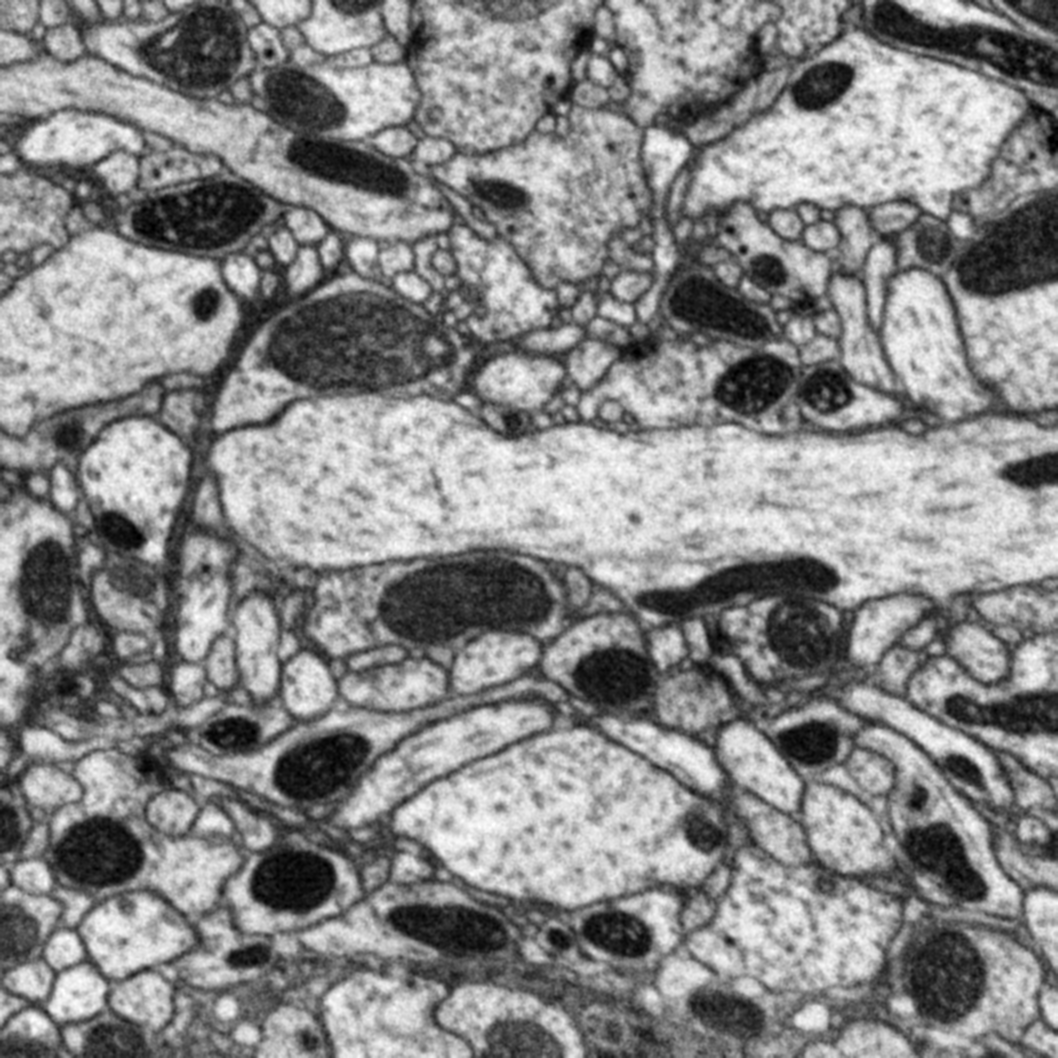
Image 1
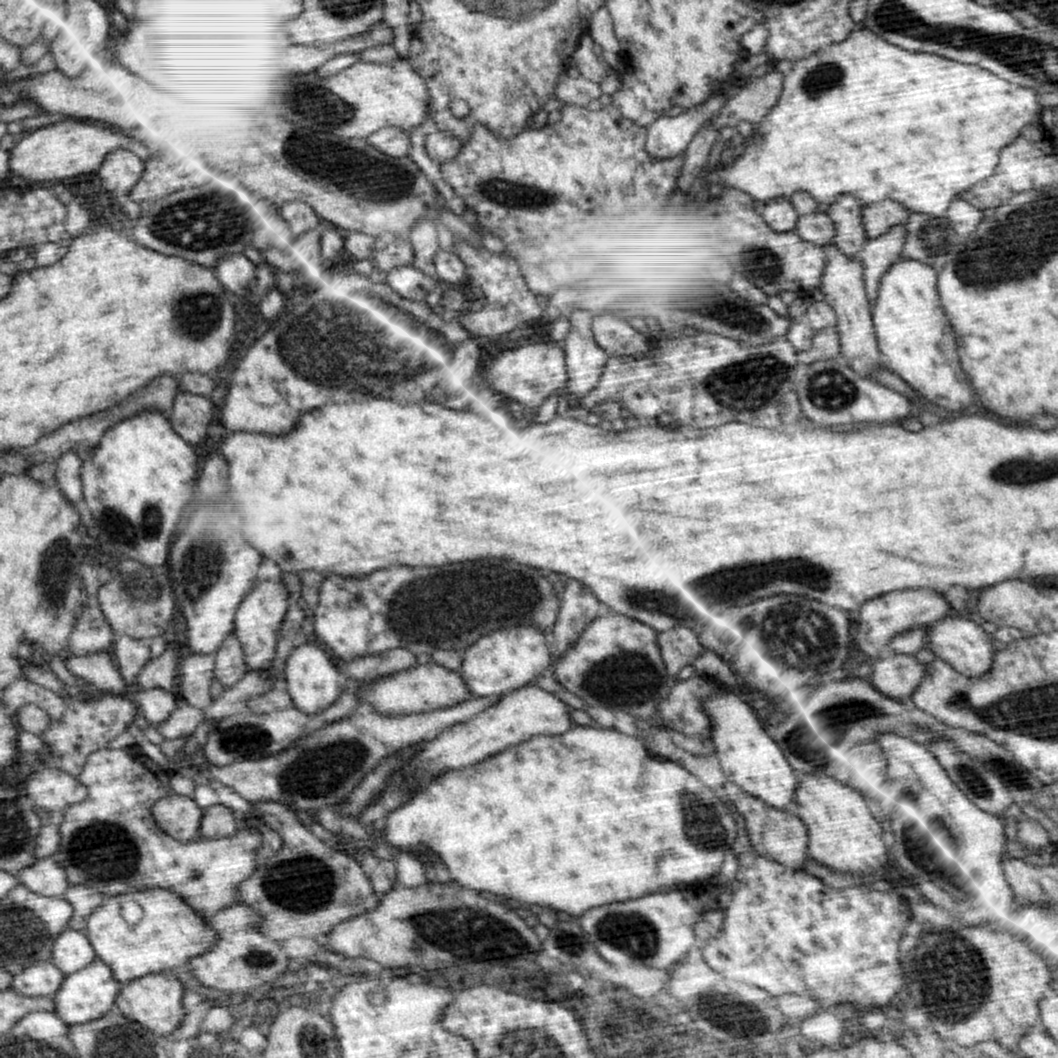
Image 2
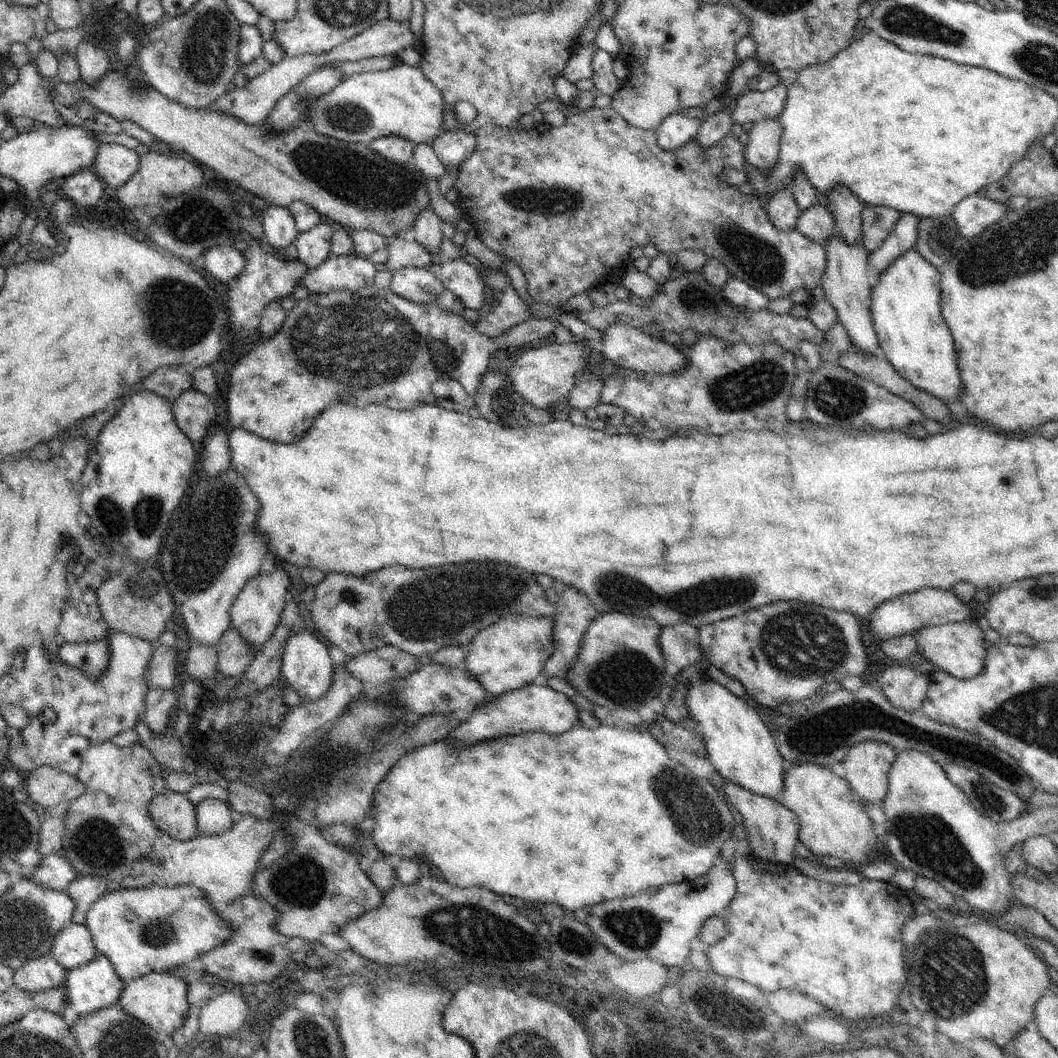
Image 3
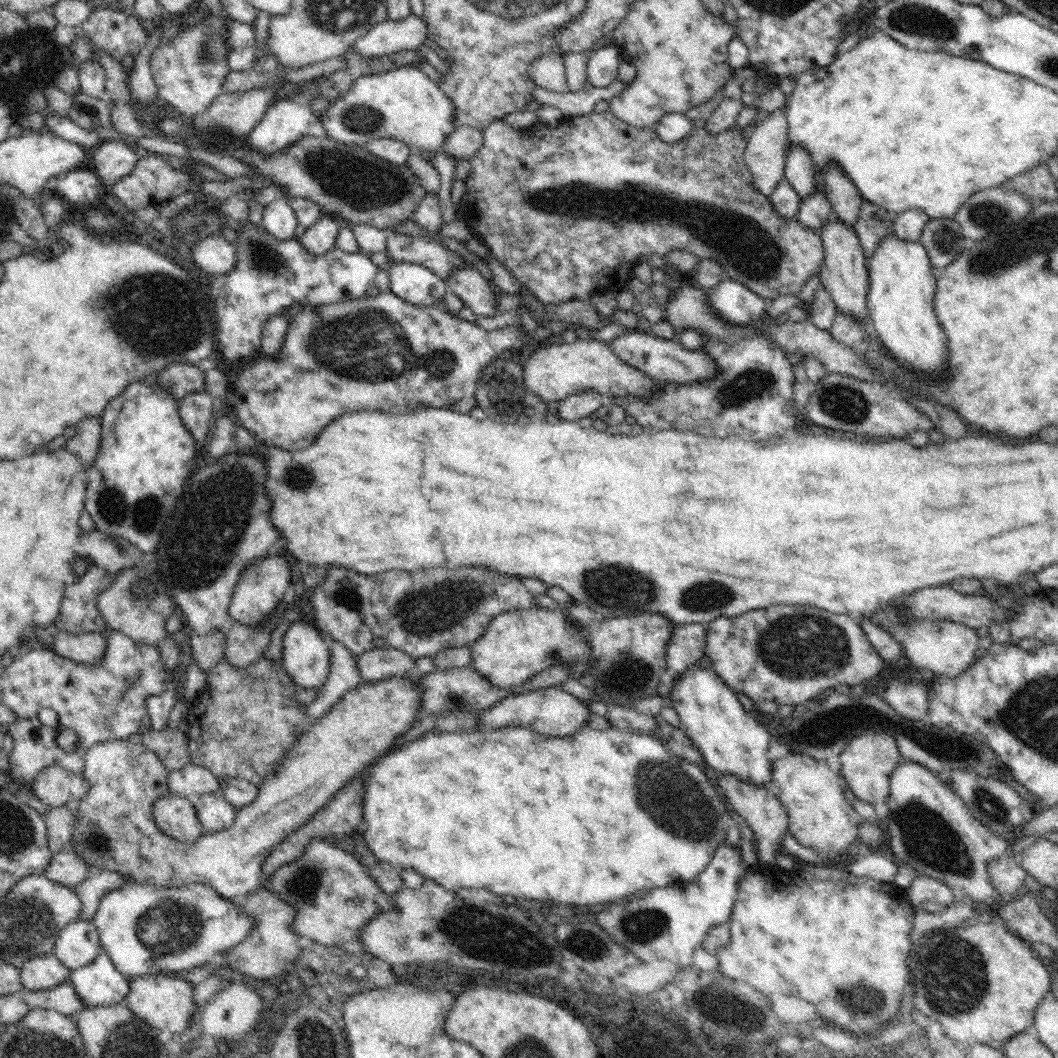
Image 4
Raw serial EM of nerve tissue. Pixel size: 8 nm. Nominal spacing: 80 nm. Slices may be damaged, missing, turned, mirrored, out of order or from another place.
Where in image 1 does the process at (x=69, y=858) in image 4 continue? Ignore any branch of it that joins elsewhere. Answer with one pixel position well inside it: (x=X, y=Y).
(x=36, y=876)

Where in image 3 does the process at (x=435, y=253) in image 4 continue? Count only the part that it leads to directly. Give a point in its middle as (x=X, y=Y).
(x=402, y=254)

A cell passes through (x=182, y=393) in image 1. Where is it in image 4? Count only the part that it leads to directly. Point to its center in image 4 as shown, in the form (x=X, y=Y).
(x=196, y=411)

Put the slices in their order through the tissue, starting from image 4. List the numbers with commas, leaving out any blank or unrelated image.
4, 3, 2, 1

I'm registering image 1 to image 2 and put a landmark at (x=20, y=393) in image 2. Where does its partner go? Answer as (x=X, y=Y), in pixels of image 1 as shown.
(x=17, y=390)

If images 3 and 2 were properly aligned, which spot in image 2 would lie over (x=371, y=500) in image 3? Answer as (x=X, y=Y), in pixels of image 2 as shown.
(x=374, y=503)

